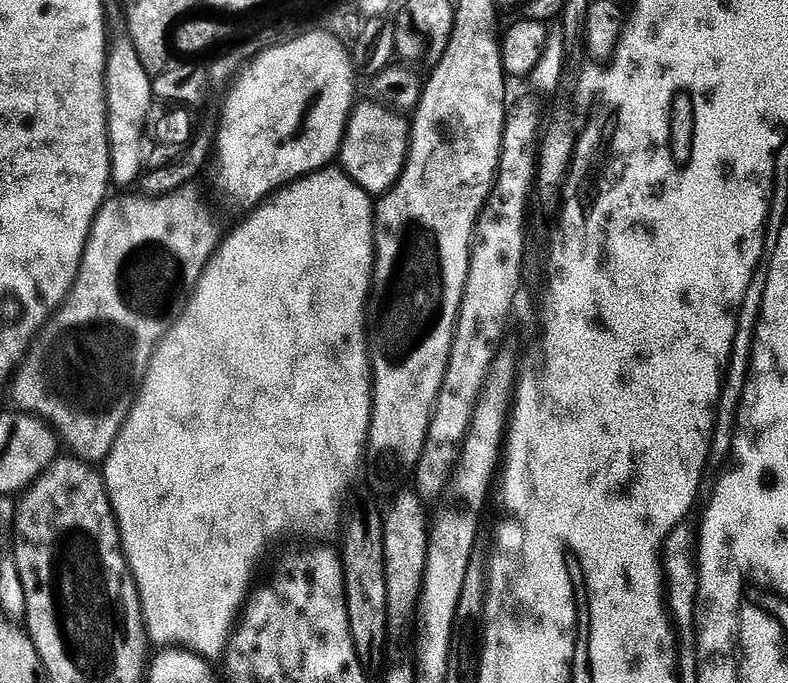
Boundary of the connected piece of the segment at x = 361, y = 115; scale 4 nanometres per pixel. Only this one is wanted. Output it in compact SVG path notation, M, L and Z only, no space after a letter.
M376 102L357 103L348 118L344 141L340 143L339 167L369 194L383 194L396 184L408 160L410 124L403 115Z

